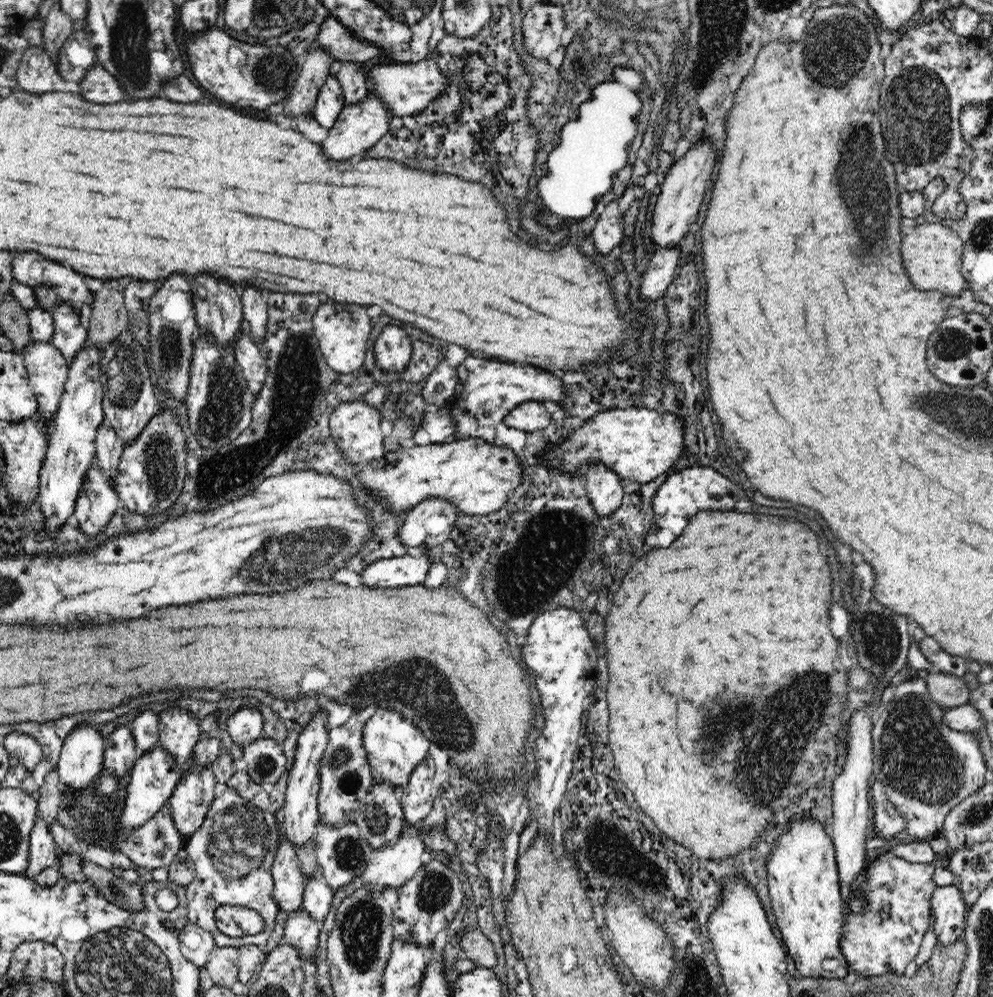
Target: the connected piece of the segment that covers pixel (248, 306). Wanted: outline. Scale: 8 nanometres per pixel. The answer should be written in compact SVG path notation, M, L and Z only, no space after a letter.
M244 286L240 293L243 304L243 317L248 333L260 344L267 329L267 300L266 292L260 292L254 286Z

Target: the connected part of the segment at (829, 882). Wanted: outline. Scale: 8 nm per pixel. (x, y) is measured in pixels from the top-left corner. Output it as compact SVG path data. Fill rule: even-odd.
M819 820L792 822L776 840L774 850L769 856L767 867L767 883L765 890L768 891L766 901L769 902L776 916L776 924L782 933L782 940L786 944L787 955L792 957L798 976L804 978L843 979L848 974L848 961L842 953L840 940L843 936L844 906L840 893L839 874L836 862L836 851L831 839L830 831L826 831L825 824ZM824 960L838 960L839 965L835 971L822 968Z

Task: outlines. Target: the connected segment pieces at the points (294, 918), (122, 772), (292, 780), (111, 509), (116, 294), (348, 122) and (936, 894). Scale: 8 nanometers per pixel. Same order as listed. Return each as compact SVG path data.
M306 911L291 912L287 916L286 928L284 930L284 937L282 942L284 944L292 945L297 949L297 952L303 958L303 961L314 958L316 960L318 956L322 955L322 946L319 941L320 932L322 932L323 922L317 922Z
M118 726L105 738L103 767L116 778L126 782L135 760L140 757L132 730L128 726Z
M321 709L311 716L311 720L304 726L297 738L294 764L290 770L285 792L284 821L281 824L285 836L294 848L304 841L312 840L320 820L318 815L318 790L320 788L320 758L324 754L328 742L327 728L328 714Z
M96 460L86 470L82 490L76 498L74 519L84 533L96 536L112 520L120 503L113 480L105 476Z
M116 279L104 280L102 288L93 291L93 303L86 314L87 340L104 352L113 340L130 326L123 290Z
M369 93L366 99L362 99L353 105L345 105L340 117L332 128L328 129L328 136L320 142L322 153L334 160L357 159L361 157L364 151L374 146L388 132L391 116L389 116L389 106L376 95Z
M956 881L934 889L931 908L935 914L934 933L937 942L950 945L962 940L968 906Z

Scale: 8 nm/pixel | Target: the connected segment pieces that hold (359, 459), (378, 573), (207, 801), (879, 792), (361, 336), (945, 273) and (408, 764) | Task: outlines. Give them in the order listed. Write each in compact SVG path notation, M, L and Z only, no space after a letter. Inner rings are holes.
M350 400L342 403L330 414L330 432L336 444L341 448L345 460L355 466L365 466L372 460L382 458L384 454L384 434L380 427L380 411L364 400Z
M423 554L385 558L367 564L359 574L365 586L394 589L423 584L430 568L430 559Z
M190 756L181 764L181 779L167 802L178 834L184 839L202 826L215 799L214 785L217 783L211 767L194 765L192 760L194 757Z
M872 778L870 784L870 798L872 810L872 836L881 836L888 840L890 836L903 832L906 828L906 819L890 802L885 788L880 781Z
M327 299L320 303L313 314L314 336L328 366L338 374L350 374L358 370L369 355L373 320L368 315L367 307L357 304L337 303Z
M925 222L903 235L900 254L912 284L921 291L938 291L944 296L957 296L965 290L966 279L961 273L964 241L956 231L942 223Z
M386 707L376 709L365 724L362 736L362 744L366 749L366 758L374 782L388 781L398 789L408 782L414 767L426 758L430 743L429 738L426 738L414 722L404 718L400 712Z

